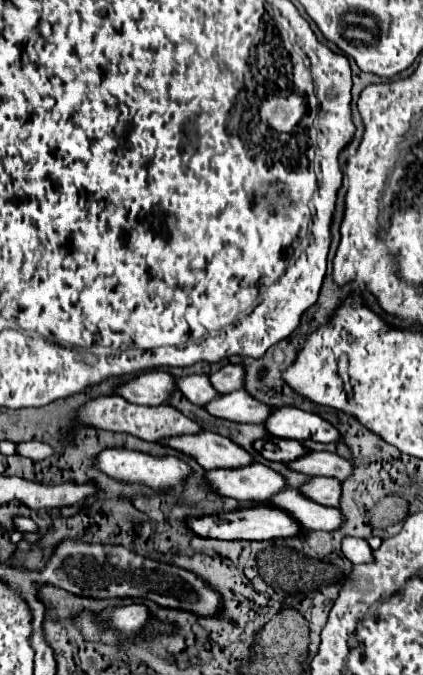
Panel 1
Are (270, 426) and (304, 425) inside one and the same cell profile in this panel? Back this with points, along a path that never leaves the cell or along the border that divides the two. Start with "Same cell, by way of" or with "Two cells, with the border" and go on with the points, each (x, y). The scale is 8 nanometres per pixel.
Same cell, by way of (287, 430)

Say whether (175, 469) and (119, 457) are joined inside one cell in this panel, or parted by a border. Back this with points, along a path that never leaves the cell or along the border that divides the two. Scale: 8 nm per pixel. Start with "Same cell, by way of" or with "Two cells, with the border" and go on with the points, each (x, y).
Same cell, by way of (154, 476), (144, 471)

